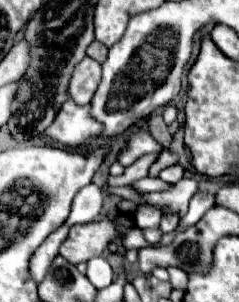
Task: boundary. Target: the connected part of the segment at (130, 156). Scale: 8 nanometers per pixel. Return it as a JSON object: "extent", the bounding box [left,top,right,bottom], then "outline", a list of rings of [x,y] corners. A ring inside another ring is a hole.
{"extent":[118,118,162,166],"outline":[[[144,118],[140,120],[140,124],[142,124],[142,126],[136,128],[136,130],[128,136],[124,150],[118,154],[118,162],[120,162],[122,166],[130,166],[130,164],[136,162],[140,156],[144,156],[144,154],[148,154],[148,152],[156,152],[156,150],[162,148],[162,146],[150,136],[150,130],[148,130]]]}

